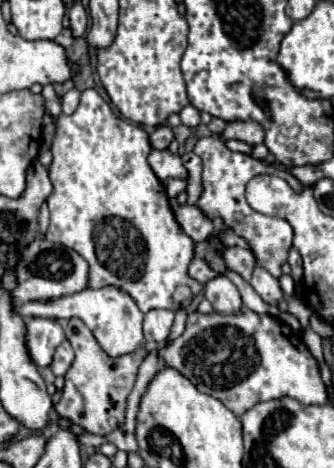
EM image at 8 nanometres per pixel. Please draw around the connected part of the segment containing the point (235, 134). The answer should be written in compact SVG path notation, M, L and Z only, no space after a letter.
M236 120L236 122L228 122L226 124L226 130L222 134L224 140L242 140L246 144L260 144L264 142L264 128L258 124L258 122L244 122L244 120Z

